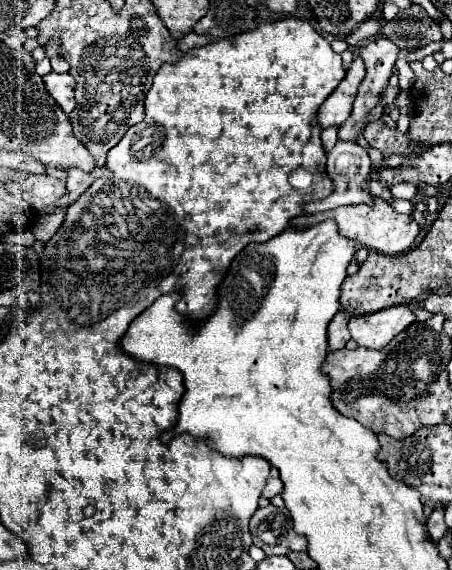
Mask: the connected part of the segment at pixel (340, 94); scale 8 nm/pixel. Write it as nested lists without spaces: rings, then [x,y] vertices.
[[[355,58],[351,68],[347,70],[347,76],[343,78],[343,82],[333,90],[333,94],[321,104],[321,108],[317,112],[317,120],[323,130],[327,130],[331,126],[341,126],[351,116],[351,106],[353,106],[357,88],[363,78],[365,78],[363,60]]]

